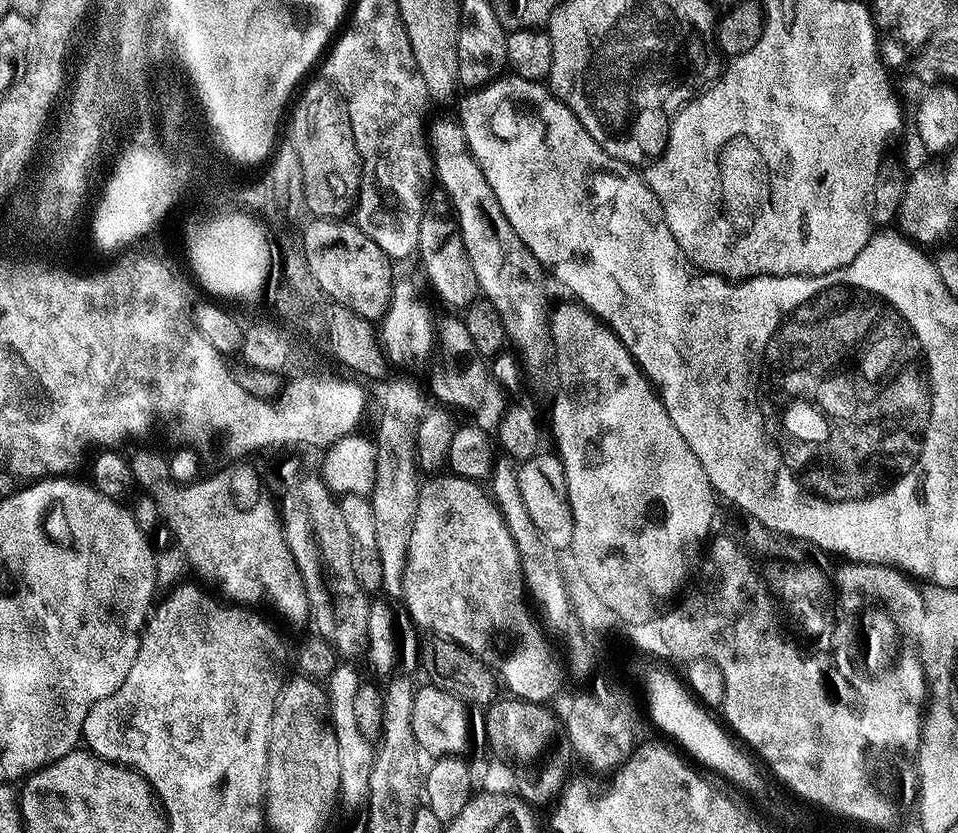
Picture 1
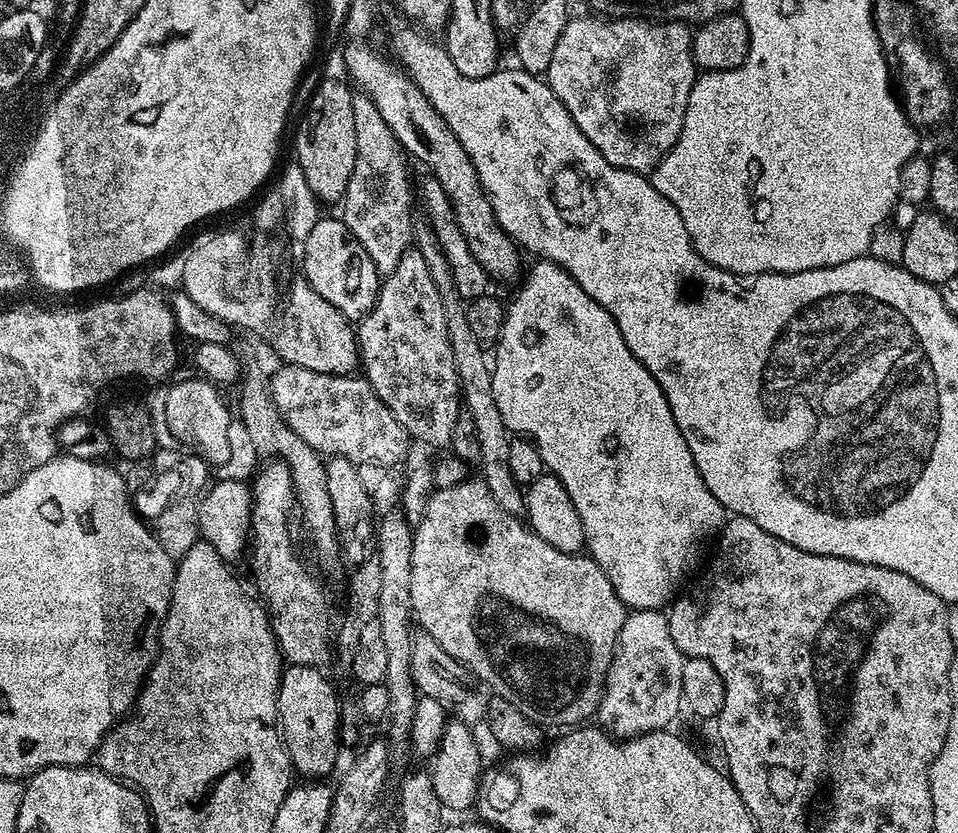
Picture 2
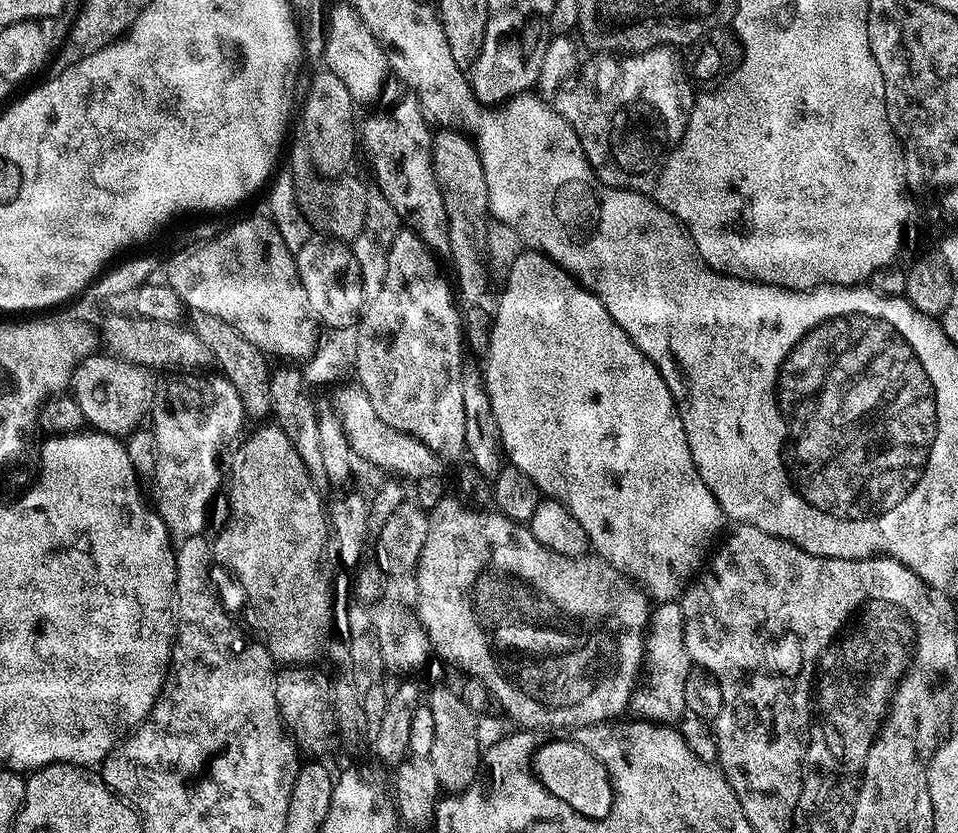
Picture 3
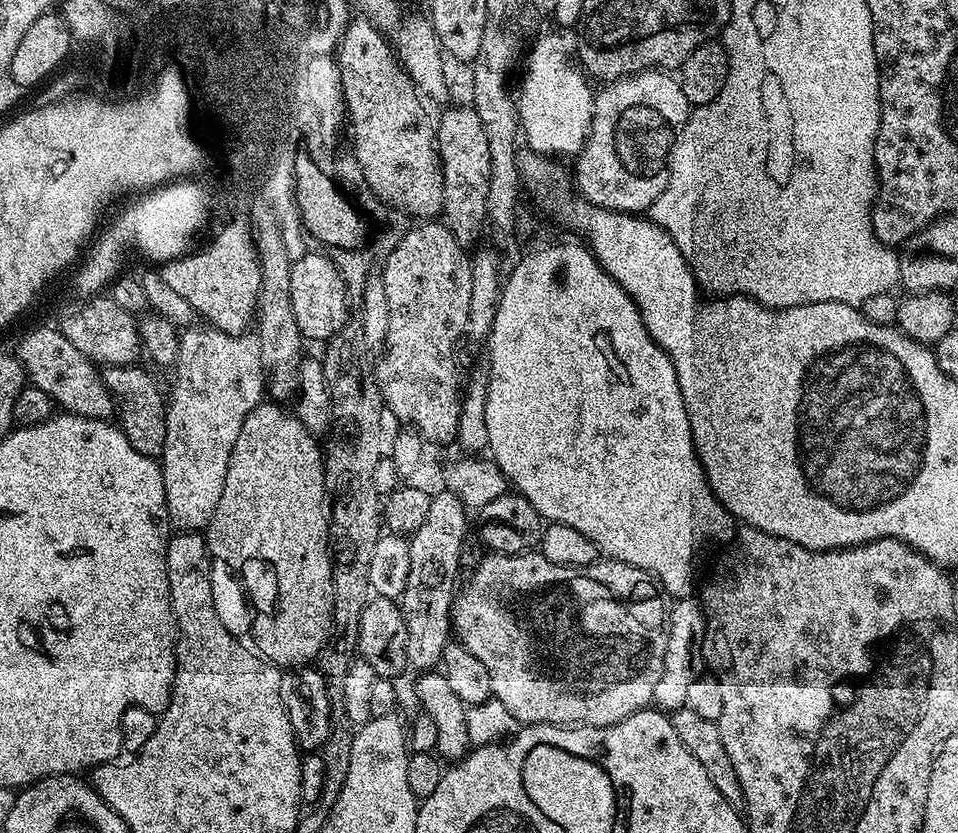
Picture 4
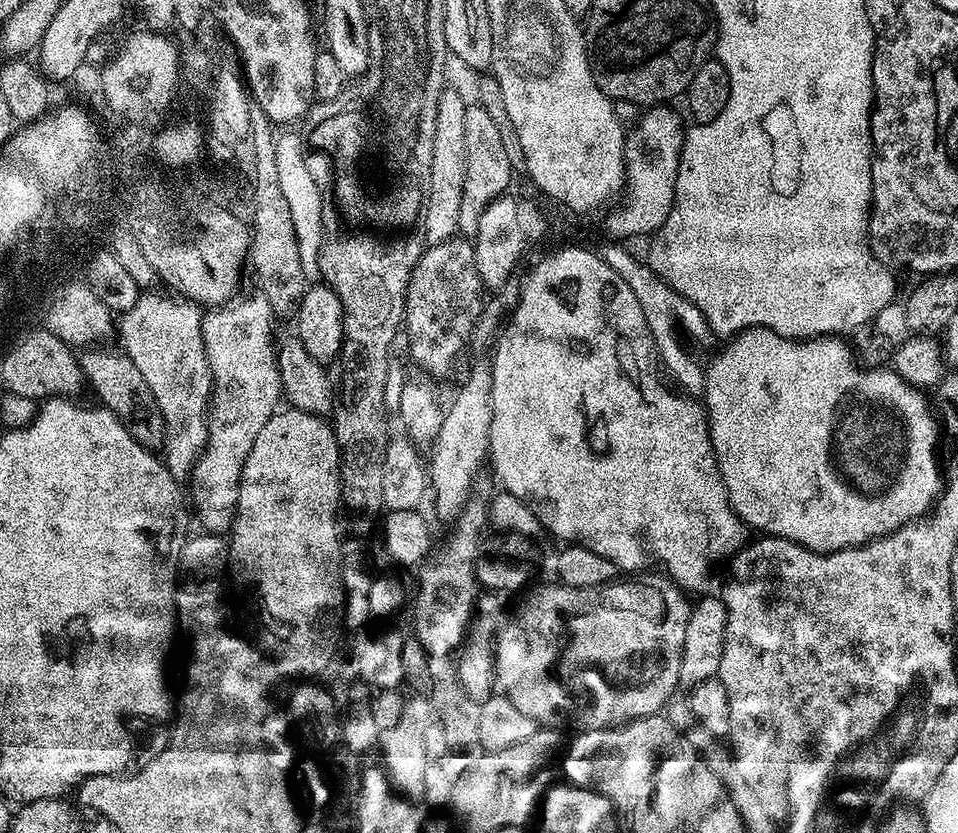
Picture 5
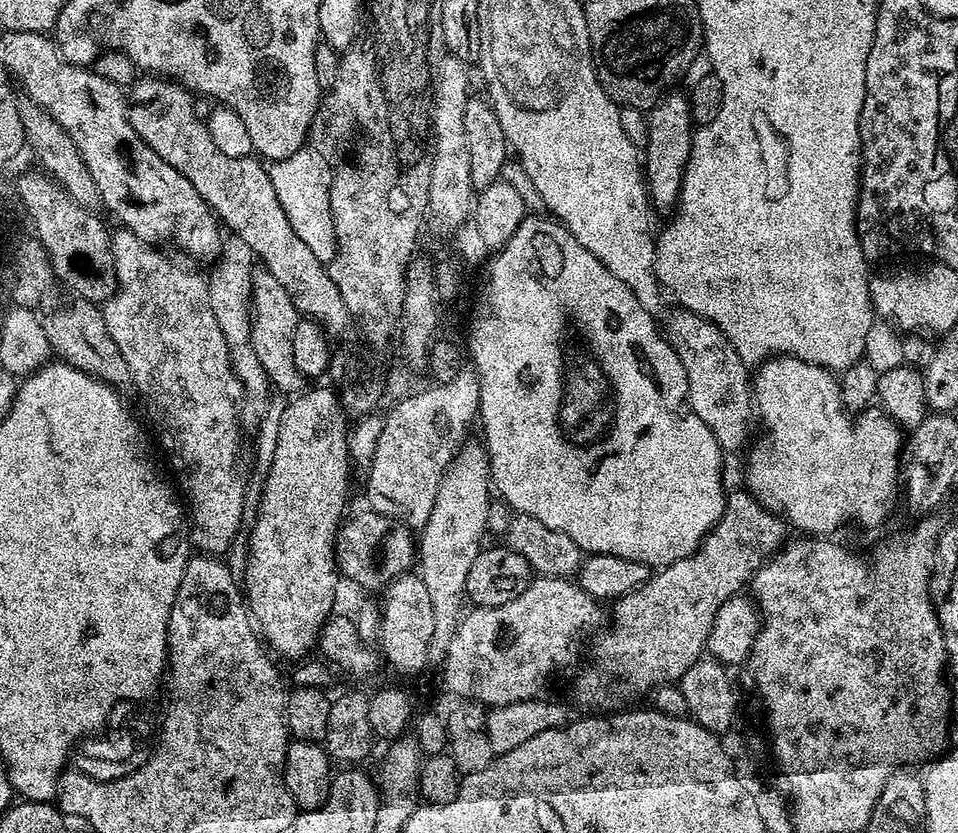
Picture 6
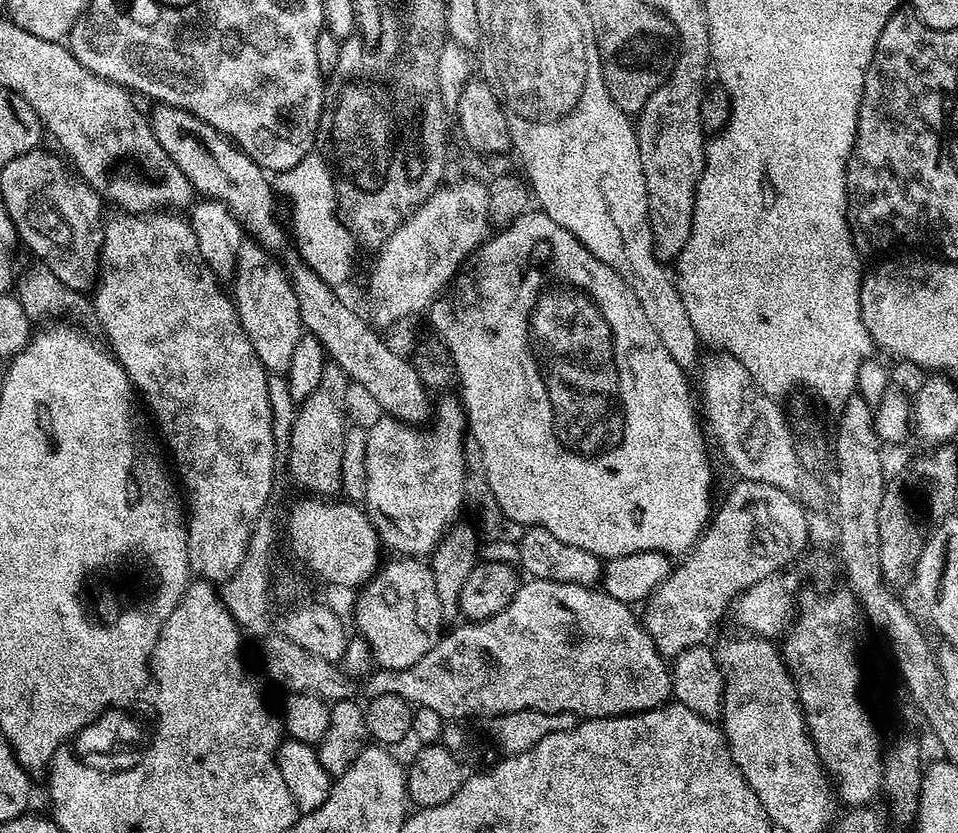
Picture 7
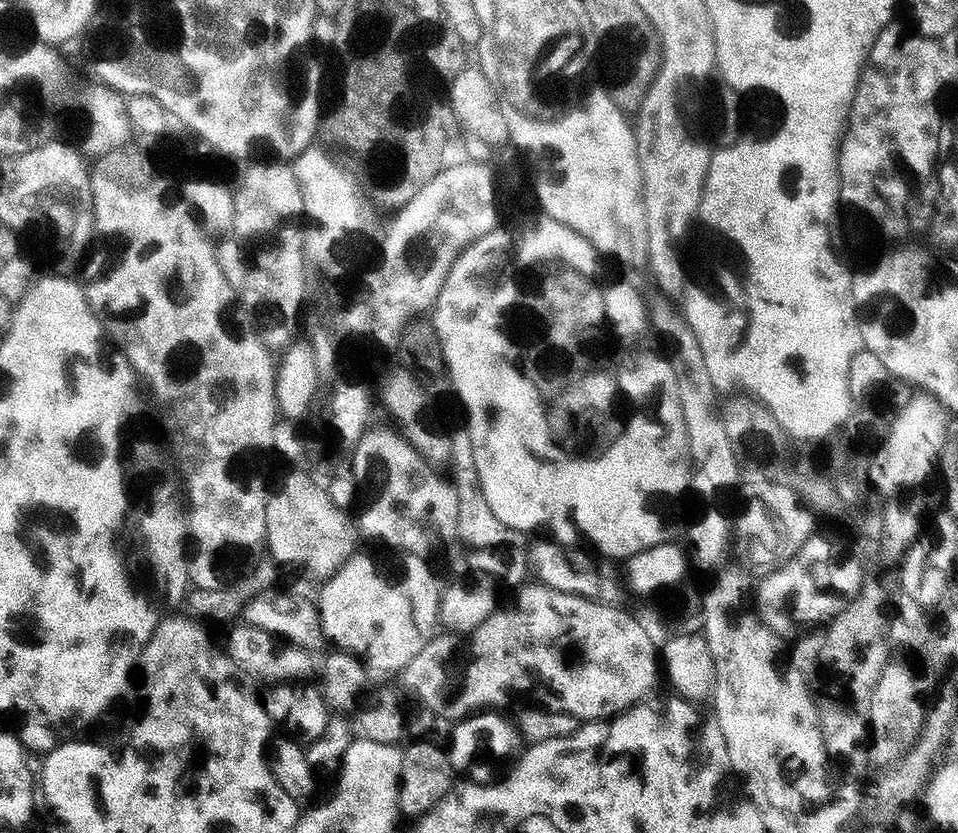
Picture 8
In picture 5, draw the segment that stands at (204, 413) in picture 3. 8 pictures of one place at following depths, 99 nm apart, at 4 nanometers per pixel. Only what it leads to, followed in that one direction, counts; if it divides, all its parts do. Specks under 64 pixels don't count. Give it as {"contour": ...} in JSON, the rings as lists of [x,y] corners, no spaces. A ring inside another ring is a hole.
{"contour":[[[260,294],[237,295],[225,304],[209,307],[202,315],[204,353],[212,371],[212,399],[208,410],[208,444],[196,459],[190,483],[192,483],[192,500],[196,503],[196,512],[200,515],[201,526],[204,527],[201,529],[208,534],[224,534],[231,529],[232,520],[236,516],[242,466],[250,454],[250,446],[254,446],[254,438],[258,438],[258,430],[266,426],[273,412],[282,404],[280,371],[274,359],[272,318],[274,311]]]}

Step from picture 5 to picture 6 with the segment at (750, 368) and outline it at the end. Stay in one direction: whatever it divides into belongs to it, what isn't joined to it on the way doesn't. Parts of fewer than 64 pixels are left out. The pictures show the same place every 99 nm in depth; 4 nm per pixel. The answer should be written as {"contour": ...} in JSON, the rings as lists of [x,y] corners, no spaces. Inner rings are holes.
{"contour":[[[777,354],[764,361],[755,369],[754,379],[751,381],[752,394],[755,397],[755,411],[759,419],[764,419],[764,428],[768,433],[760,441],[751,445],[752,453],[748,456],[748,485],[747,491],[754,497],[762,507],[775,513],[777,516],[786,517],[787,523],[796,528],[801,528],[804,534],[832,534],[835,528],[840,528],[844,520],[857,520],[868,528],[876,528],[880,524],[880,508],[892,508],[896,504],[896,494],[901,491],[902,472],[898,467],[898,457],[902,452],[902,440],[900,442],[901,429],[895,420],[891,420],[883,410],[876,406],[869,406],[859,414],[850,415],[847,408],[841,404],[841,385],[837,377],[829,372],[827,368],[820,368],[796,356],[785,356]]]}

